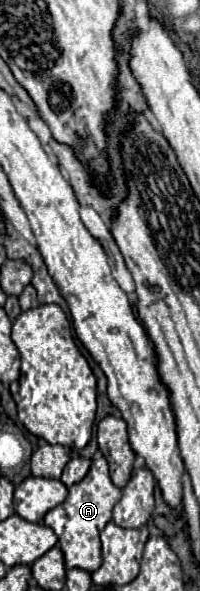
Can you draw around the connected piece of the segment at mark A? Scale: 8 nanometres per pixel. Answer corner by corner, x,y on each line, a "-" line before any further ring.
99,455
93,459
87,477
75,483
73,487
69,487
69,497
65,499
65,503
51,509
45,515
44,524
55,531
67,569
83,569
87,573
99,569
101,565
99,533
111,521
111,509
119,499
121,499
121,491
111,483
107,461
103,455

